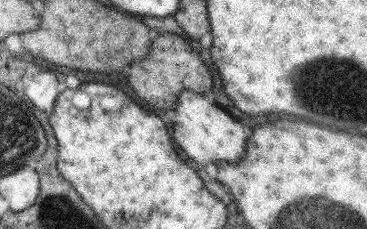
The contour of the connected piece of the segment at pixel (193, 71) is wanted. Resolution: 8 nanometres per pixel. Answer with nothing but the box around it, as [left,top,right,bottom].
[129,33,211,109]

